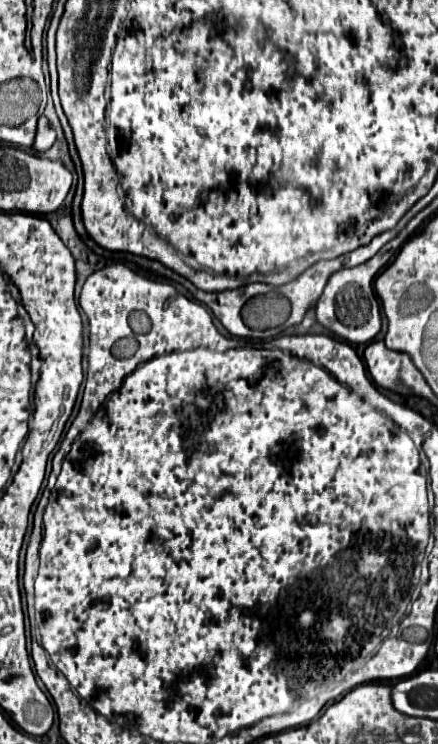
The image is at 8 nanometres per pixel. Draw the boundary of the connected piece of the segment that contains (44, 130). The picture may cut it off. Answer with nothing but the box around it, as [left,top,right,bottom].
[33,117,55,153]

